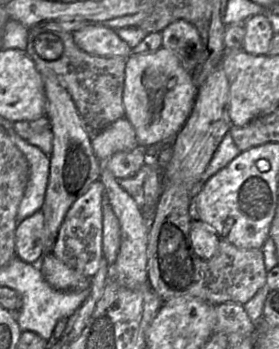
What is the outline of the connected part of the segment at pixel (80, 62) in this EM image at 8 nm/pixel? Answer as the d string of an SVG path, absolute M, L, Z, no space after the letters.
M45 27L28 29L25 52L42 76L53 75L66 88L91 139L106 126L125 117L123 90L126 58L89 54L76 45L73 33Z

